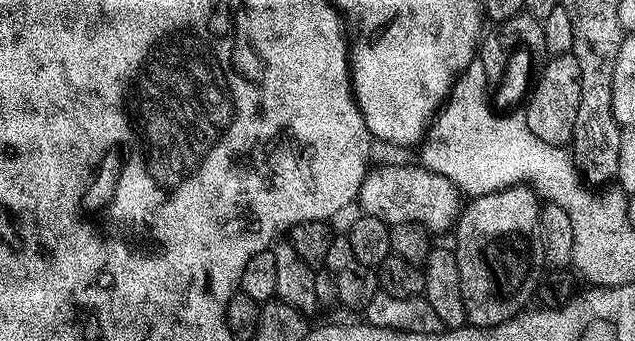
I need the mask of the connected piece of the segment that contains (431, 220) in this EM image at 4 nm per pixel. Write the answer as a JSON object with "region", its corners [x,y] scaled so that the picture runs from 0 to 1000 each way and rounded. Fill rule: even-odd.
{"region":[[[671,484],[660,487],[597,487],[580,496],[569,551],[562,560],[562,604],[573,628],[594,633],[594,645],[609,654],[611,663],[625,657],[644,657],[655,651],[663,657],[676,680],[685,674],[709,677],[723,648],[726,625],[726,560],[701,516],[694,516],[685,499],[674,499]]]}

